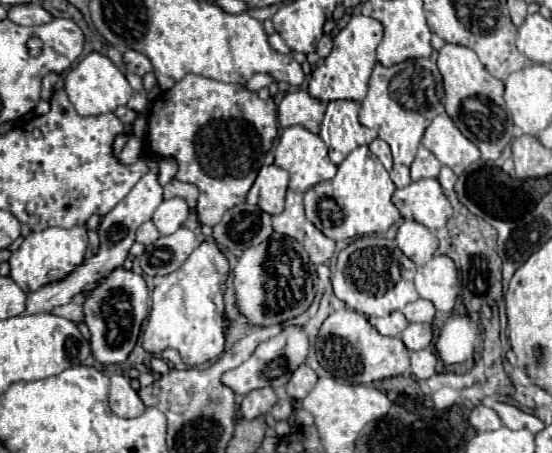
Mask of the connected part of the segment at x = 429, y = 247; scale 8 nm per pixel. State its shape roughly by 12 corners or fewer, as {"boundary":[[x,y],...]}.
{"boundary":[[402,217],[396,233],[400,251],[416,265],[428,263],[438,237]]}

